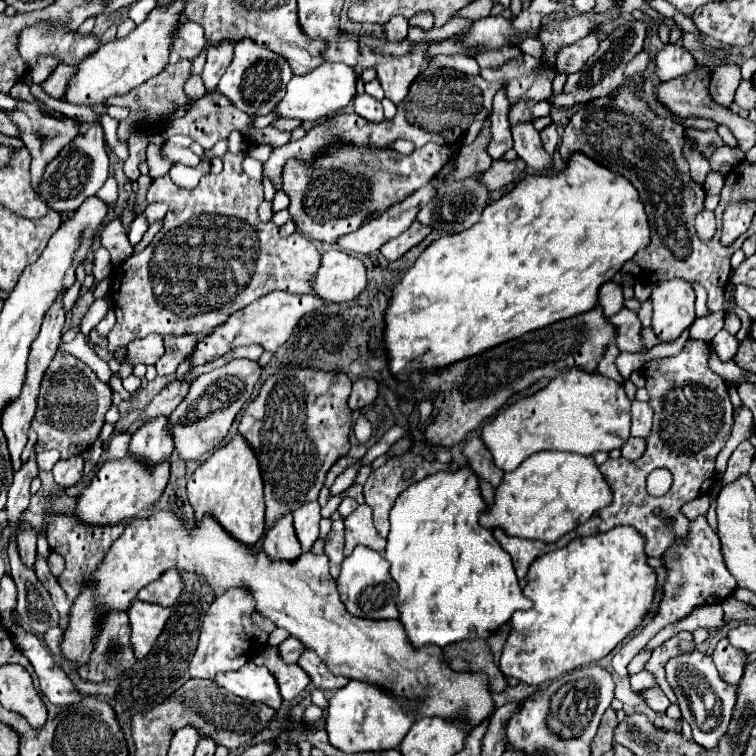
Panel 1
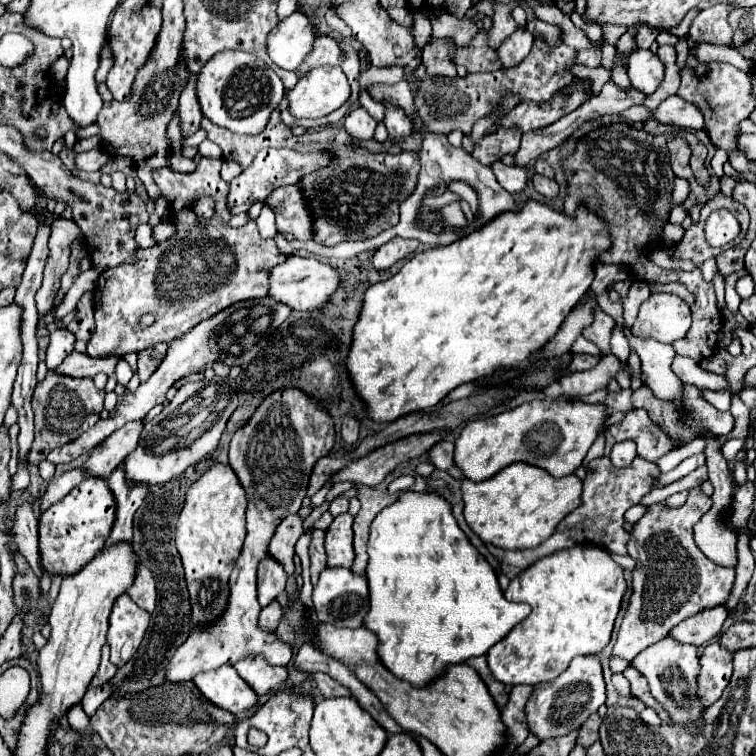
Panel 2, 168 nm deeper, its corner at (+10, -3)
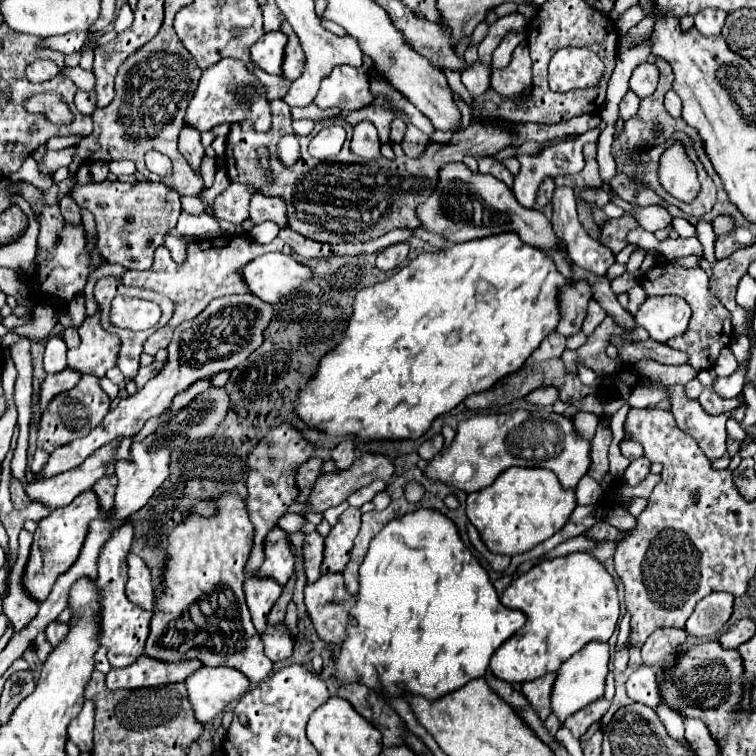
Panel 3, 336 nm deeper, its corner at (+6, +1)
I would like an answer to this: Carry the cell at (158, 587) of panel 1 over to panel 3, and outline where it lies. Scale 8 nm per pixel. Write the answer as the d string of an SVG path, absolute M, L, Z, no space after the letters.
M135 553L127 555L127 583L125 583L125 595L131 603L135 603L141 609L151 611L153 609L153 585L151 585L151 573L143 559L139 559Z

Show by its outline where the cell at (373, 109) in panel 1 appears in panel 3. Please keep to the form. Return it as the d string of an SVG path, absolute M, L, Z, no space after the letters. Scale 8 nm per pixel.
M361 121L353 129L353 139L351 139L351 151L359 155L361 159L381 159L379 151L381 143L377 137L377 129L369 121Z

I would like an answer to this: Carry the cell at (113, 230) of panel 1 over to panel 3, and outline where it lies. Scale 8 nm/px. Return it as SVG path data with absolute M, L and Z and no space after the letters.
M43 203L39 213L37 213L37 219L39 219L39 247L41 249L53 249L57 235L65 223L61 217L59 205Z

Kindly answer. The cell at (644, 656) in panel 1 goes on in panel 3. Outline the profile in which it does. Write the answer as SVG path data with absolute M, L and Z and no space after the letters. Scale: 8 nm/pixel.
M711 593L697 603L697 611L687 619L687 633L695 637L715 637L733 611L731 593Z

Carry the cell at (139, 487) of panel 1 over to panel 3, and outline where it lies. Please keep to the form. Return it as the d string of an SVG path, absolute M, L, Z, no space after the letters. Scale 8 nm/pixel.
M83 491L67 507L55 509L49 513L49 517L39 521L39 527L35 531L35 539L31 545L31 555L29 555L29 561L23 571L23 583L21 583L25 593L31 599L35 599L37 603L43 603L47 599L55 579L75 563L75 559L81 551L81 543L85 541L89 523L101 515L103 515L103 511L99 507L97 495L93 491Z

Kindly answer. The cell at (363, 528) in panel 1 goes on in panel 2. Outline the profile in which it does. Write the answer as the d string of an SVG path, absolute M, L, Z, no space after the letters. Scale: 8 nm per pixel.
M343 513L335 517L331 527L327 529L325 549L327 549L327 565L329 567L351 567L355 559L353 551L353 515Z

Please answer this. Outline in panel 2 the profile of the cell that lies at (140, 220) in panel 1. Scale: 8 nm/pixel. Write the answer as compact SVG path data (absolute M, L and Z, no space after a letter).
M141 223L141 227L135 231L135 239L139 247L151 247L155 245L153 237L151 237L151 225L149 223Z

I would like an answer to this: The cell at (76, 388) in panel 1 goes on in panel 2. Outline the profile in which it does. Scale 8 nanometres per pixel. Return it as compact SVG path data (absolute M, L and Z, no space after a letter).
M47 371L45 379L37 383L33 393L35 441L29 453L29 463L39 465L49 451L75 441L81 433L91 429L99 421L103 397L105 391L99 391L91 379L69 379L69 375L57 375L57 371Z

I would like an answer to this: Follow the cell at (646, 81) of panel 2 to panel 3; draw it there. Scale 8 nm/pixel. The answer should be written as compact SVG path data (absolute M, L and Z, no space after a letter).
M641 63L639 67L635 67L631 79L629 79L629 89L639 97L649 97L655 87L657 87L657 79L659 79L659 71L653 63Z

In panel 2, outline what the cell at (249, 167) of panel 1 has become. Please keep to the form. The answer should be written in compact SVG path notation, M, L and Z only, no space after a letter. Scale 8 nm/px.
M206 139L198 146L198 153L202 157L211 157L214 159L221 160L223 159L221 148L212 141L209 141L208 139Z

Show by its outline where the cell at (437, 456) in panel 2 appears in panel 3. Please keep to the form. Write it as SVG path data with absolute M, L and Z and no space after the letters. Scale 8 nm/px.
M435 435L433 439L423 441L417 453L419 453L419 457L421 457L421 459L431 461L431 459L441 451L441 449L443 449L443 435Z

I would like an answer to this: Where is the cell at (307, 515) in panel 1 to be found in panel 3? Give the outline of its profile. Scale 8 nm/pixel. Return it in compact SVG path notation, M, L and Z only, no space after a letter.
M275 527L269 531L269 535L263 541L263 551L265 551L265 561L257 569L253 577L265 577L273 579L279 585L287 583L287 579L293 575L293 553L289 549L289 543L285 539L285 531Z

